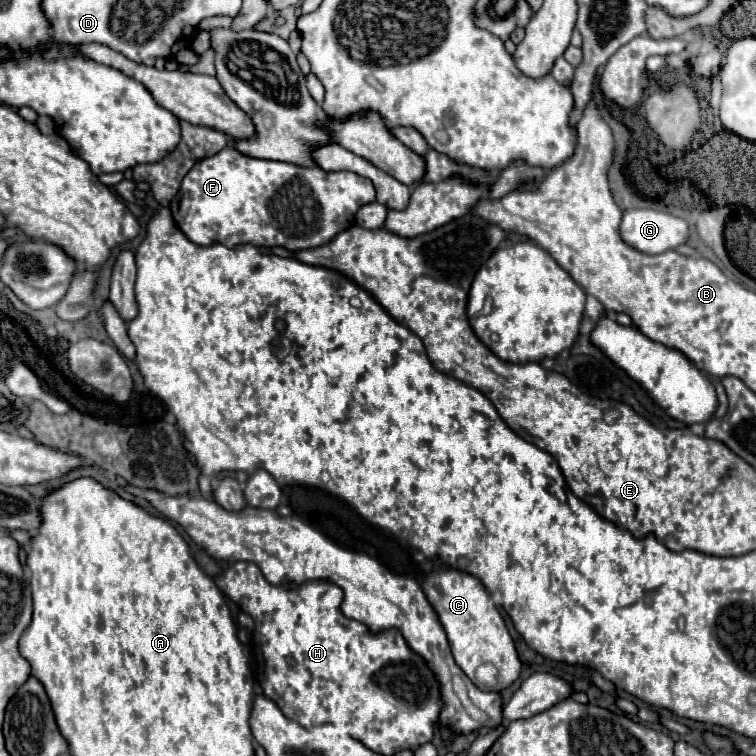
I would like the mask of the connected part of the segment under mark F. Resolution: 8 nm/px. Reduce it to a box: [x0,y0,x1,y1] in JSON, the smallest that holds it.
[169,144,373,250]

